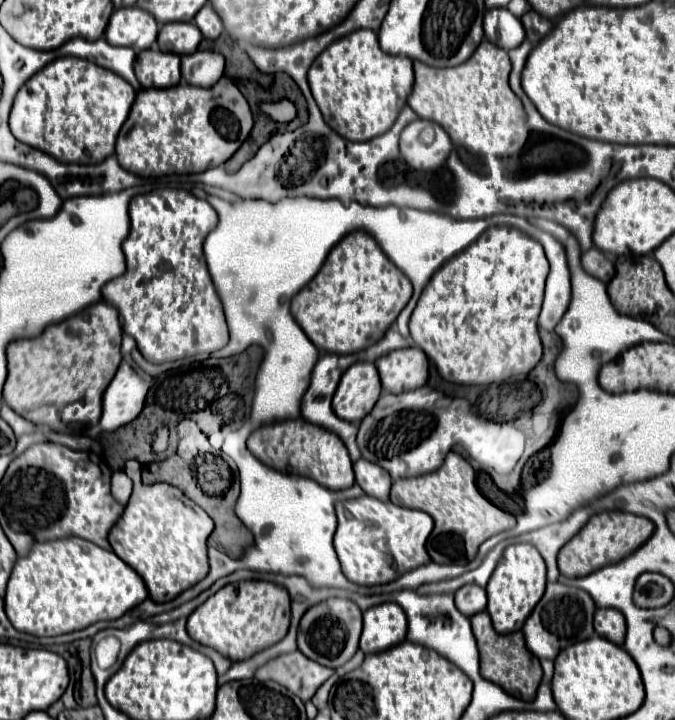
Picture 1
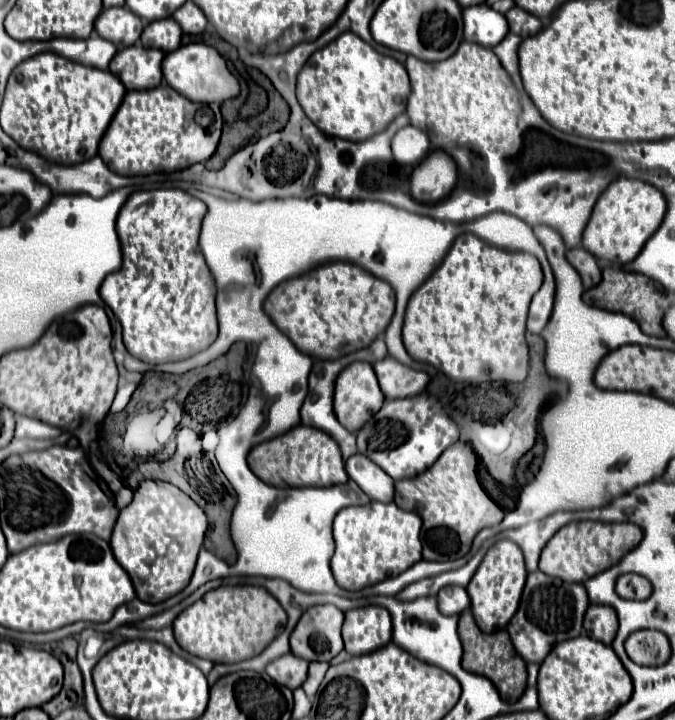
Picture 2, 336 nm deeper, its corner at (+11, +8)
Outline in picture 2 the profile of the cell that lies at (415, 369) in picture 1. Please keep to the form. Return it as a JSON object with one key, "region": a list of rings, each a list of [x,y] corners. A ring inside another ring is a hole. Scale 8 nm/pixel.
{"region":[[[392,356],[374,362],[374,372],[378,376],[378,384],[386,398],[404,398],[420,394],[420,390],[424,390],[428,384],[426,372],[404,366]]]}

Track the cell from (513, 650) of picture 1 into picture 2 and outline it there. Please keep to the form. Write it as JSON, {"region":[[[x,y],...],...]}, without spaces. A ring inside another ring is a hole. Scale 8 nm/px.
{"region":[[[464,610],[460,614],[460,640],[464,642],[464,658],[462,658],[464,670],[486,676],[488,680],[494,682],[496,690],[500,690],[500,696],[508,704],[516,702],[526,688],[526,662],[520,658],[520,654],[516,654],[507,630],[500,629],[486,634],[476,626],[472,612]]]}

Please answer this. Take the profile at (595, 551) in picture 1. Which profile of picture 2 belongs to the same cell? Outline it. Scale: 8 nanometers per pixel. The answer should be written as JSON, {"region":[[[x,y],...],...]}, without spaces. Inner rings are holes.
{"region":[[[594,520],[570,522],[562,530],[558,530],[554,538],[550,538],[550,542],[544,546],[540,556],[540,570],[566,582],[586,582],[592,576],[614,566],[628,550],[636,548],[640,540],[642,540],[642,528],[630,522],[620,522],[620,524],[594,522]]]}

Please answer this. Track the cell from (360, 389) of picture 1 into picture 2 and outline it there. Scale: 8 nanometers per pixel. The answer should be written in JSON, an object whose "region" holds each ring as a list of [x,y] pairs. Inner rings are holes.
{"region":[[[352,362],[340,372],[334,392],[334,414],[346,430],[360,430],[360,426],[380,410],[382,402],[384,394],[380,392],[372,364]]]}

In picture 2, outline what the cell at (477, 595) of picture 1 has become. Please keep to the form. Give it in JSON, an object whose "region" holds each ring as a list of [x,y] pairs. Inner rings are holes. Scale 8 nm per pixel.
{"region":[[[446,586],[440,590],[440,594],[436,598],[438,598],[440,612],[446,616],[460,614],[466,608],[470,608],[470,596],[468,596],[466,588],[462,588],[462,586]]]}

